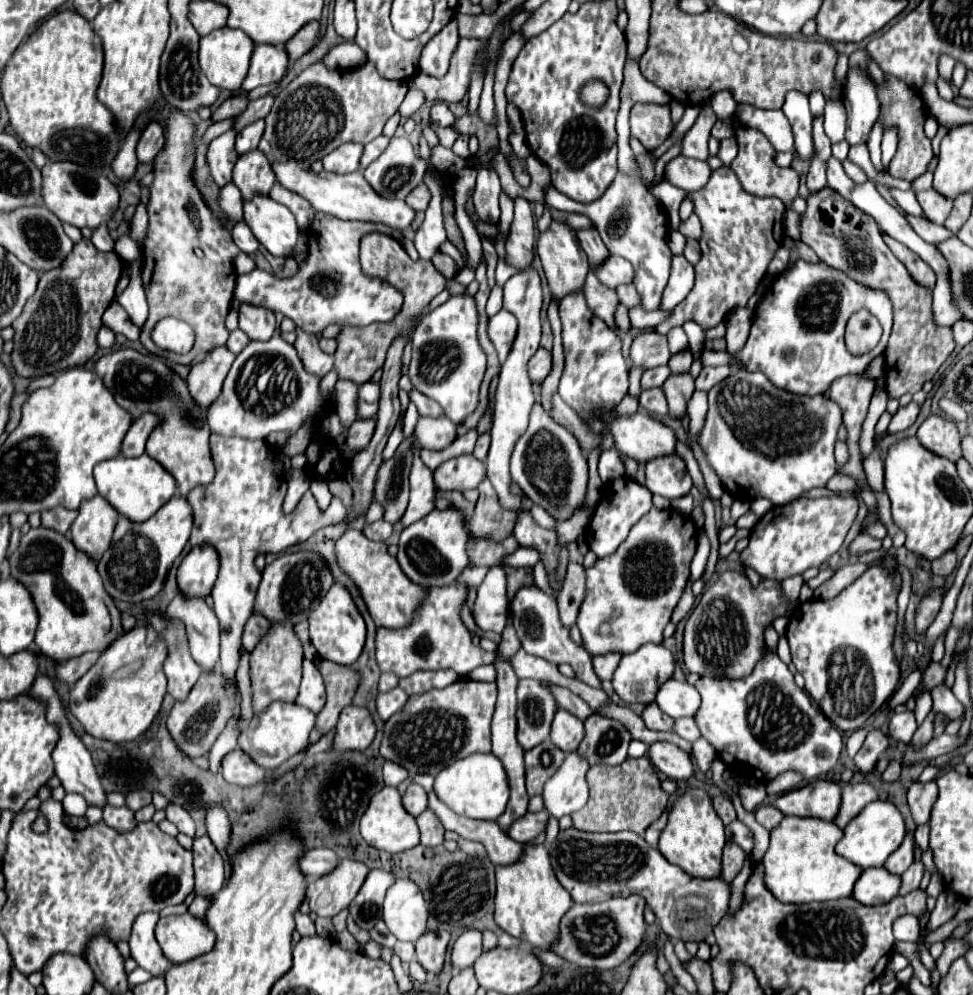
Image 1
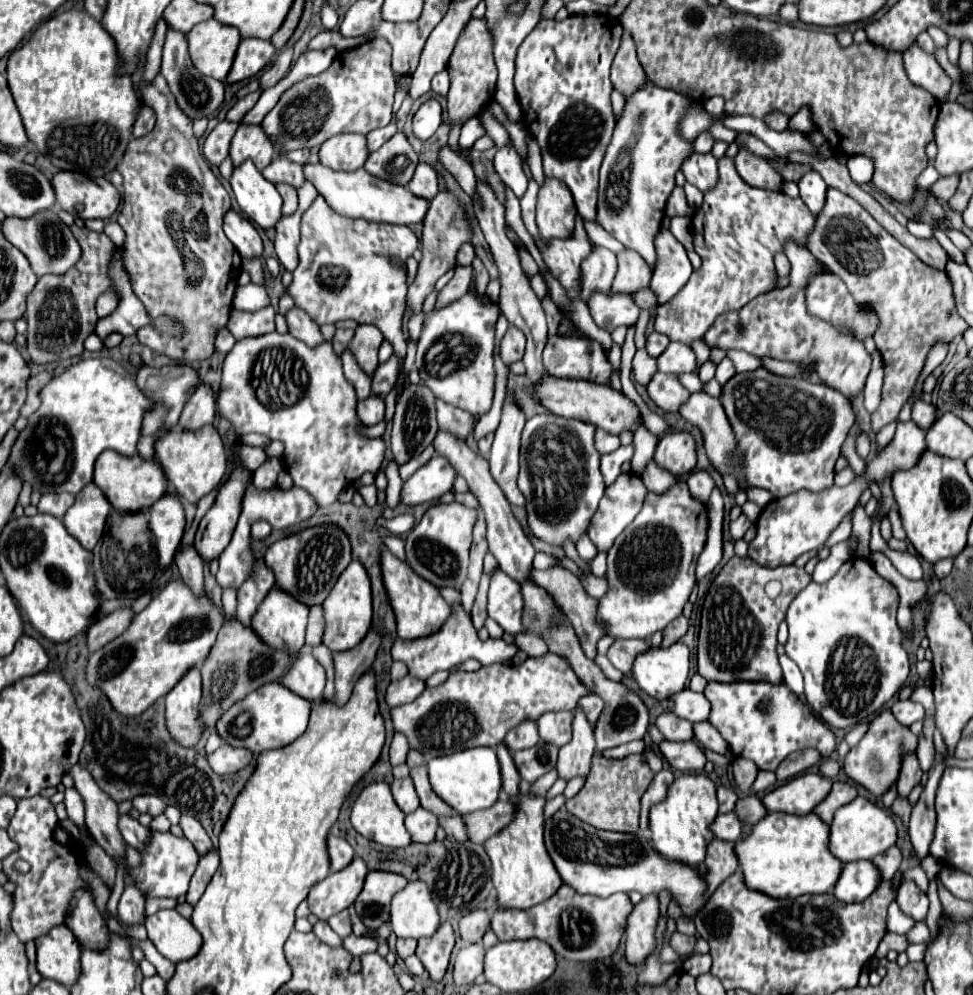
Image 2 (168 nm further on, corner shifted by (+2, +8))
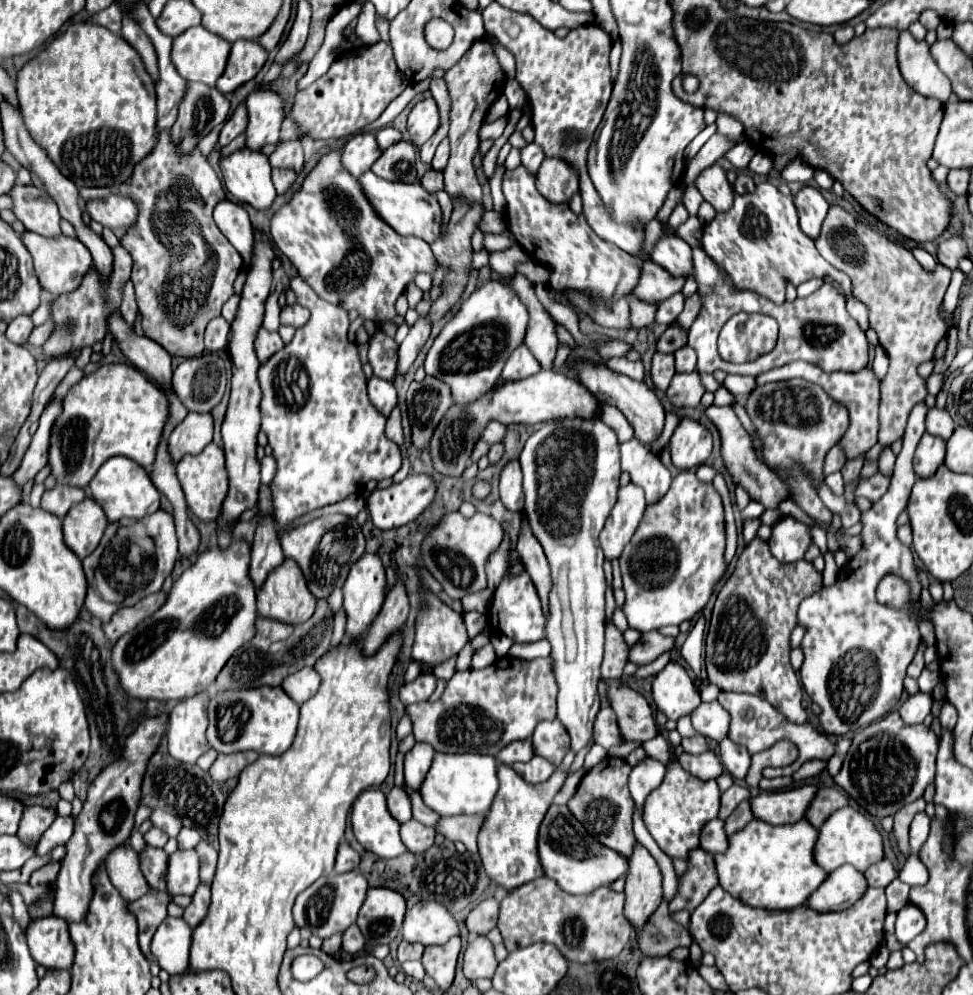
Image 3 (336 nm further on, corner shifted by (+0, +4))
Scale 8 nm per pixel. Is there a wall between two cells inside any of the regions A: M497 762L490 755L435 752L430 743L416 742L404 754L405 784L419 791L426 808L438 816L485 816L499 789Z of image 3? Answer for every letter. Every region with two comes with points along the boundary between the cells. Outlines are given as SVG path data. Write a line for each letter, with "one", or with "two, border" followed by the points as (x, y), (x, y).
A: two, border (435, 752), (431, 758), (429, 768), (418, 787), (419, 790)

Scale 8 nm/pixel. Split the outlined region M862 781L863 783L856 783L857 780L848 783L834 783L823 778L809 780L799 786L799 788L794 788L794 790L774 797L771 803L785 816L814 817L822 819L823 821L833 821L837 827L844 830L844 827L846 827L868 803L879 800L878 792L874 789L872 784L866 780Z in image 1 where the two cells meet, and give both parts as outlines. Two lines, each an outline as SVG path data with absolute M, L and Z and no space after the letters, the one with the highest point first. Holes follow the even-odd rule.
M818 778L806 781L799 788L774 797L771 803L785 816L834 821L840 809L841 796L841 783Z
M857 780L841 783L842 796L838 815L834 818L834 824L840 829L848 825L870 802L879 800L878 792L870 782L862 780L863 783L856 783Z

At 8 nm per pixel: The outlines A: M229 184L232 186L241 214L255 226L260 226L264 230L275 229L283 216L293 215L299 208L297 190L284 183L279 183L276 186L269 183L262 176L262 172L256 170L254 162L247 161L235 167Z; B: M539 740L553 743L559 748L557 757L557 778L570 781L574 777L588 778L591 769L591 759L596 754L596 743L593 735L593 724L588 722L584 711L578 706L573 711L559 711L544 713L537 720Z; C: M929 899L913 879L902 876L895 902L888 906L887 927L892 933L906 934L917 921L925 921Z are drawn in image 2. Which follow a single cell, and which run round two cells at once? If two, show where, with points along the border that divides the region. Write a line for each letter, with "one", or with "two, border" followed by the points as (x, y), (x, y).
A: two, border (276, 186), (275, 189), (282, 200), (281, 211), (283, 215)
B: two, border (573, 711), (571, 738), (559, 748)
C: two, border (894, 902), (905, 912), (916, 921)

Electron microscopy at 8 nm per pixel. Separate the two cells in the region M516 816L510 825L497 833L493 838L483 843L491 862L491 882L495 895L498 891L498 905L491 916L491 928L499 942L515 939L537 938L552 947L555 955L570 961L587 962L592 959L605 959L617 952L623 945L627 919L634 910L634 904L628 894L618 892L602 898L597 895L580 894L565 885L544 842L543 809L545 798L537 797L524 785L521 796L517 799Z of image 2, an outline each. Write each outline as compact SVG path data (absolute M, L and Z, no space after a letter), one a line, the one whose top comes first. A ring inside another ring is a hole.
M524 785L516 802L516 816L512 823L483 843L491 862L491 882L495 895L498 891L498 905L495 906L497 910L530 909L547 902L564 884L544 842L545 798L531 794L528 785Z
M563 884L547 902L527 910L492 911L491 928L499 942L515 939L537 938L552 947L555 955L570 961L587 962L605 959L623 945L627 919L634 910L628 894L618 892L602 898L597 895L580 894Z

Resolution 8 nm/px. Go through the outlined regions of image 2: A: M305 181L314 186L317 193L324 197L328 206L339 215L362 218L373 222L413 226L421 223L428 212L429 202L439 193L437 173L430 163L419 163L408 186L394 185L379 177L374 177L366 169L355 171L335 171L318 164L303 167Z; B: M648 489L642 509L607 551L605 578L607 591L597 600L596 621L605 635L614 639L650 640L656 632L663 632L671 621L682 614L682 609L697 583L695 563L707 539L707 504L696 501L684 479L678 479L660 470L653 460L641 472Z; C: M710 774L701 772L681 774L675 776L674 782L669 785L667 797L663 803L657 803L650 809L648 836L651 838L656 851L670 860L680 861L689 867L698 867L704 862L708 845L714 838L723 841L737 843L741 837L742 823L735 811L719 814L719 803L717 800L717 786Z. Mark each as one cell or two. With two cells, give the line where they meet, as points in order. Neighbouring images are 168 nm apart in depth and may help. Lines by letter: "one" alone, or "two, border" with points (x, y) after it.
A: two, border (406, 188), (417, 196), (429, 201)
B: two, border (678, 479), (672, 487), (664, 492), (649, 492)
C: two, border (718, 813), (710, 825), (711, 832), (715, 837)

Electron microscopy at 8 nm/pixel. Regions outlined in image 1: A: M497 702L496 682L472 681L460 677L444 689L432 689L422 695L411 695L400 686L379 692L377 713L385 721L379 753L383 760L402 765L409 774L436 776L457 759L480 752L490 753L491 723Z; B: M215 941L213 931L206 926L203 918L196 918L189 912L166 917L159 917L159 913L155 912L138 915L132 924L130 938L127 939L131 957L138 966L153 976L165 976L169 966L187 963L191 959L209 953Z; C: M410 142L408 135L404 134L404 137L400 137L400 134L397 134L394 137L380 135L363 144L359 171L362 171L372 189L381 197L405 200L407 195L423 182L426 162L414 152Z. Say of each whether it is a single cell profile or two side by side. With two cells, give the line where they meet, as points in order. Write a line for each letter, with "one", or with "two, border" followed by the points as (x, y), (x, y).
A: two, border (409, 696), (406, 702), (385, 722)
B: two, border (159, 917), (154, 927), (154, 938), (161, 952), (171, 965)
C: two, border (391, 137), (384, 150), (362, 171)

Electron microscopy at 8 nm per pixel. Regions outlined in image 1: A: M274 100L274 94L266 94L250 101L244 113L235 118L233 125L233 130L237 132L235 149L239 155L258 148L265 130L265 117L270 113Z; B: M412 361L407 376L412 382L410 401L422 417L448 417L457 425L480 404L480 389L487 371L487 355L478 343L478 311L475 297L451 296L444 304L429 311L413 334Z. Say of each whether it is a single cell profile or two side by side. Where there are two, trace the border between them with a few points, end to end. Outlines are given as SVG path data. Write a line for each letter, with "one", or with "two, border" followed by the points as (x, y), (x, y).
A: two, border (264, 118), (258, 118), (236, 131)
B: two, border (413, 389), (419, 390), (436, 402), (445, 415)

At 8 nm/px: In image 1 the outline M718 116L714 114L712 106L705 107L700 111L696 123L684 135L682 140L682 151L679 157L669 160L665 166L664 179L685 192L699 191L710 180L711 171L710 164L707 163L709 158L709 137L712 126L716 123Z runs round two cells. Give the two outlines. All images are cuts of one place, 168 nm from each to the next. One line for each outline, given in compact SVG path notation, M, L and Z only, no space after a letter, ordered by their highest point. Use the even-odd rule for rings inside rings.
M712 106L702 109L696 123L683 137L681 155L699 159L699 161L707 161L709 158L709 137L717 119L718 116L714 114Z
M680 154L665 166L664 179L685 192L699 191L710 180L710 164Z

